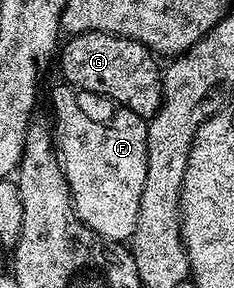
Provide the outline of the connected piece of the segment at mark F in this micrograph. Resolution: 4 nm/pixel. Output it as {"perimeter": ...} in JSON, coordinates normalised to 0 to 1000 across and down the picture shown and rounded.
{"perimeter":[[[252,295],[222,313],[222,410],[239,420],[231,517],[308,670],[308,715],[325,726],[325,753],[419,819],[462,826],[474,840],[543,844],[573,806],[573,778],[590,778],[590,708],[607,708],[607,639],[624,639],[628,420],[573,389],[496,375],[449,424],[423,424],[342,372],[312,302]]]}

